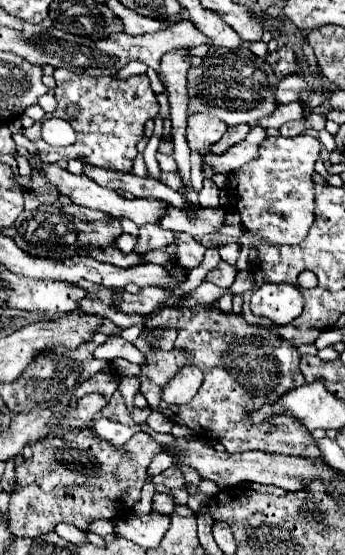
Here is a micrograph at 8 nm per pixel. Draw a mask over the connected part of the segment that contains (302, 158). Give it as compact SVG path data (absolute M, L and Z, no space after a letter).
M297 135L291 139L267 137L259 143L257 159L229 175L229 195L233 199L233 207L237 205L241 213L245 229L239 237L241 255L235 263L239 271L245 271L257 257L253 237L267 245L297 245L307 237L315 221L313 167L319 151L321 143L313 135Z

